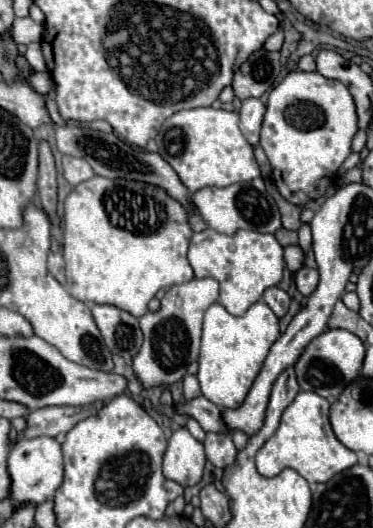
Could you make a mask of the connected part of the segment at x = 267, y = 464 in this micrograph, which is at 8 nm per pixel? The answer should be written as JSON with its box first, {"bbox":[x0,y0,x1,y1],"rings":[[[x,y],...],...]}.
{"bbox":[257,391,357,483],"rings":[[[299,391],[293,403],[283,411],[281,423],[273,437],[267,439],[265,445],[257,451],[257,471],[263,477],[275,477],[285,467],[289,467],[295,469],[309,483],[325,483],[333,475],[337,475],[337,471],[355,465],[357,455],[335,437],[329,425],[329,407],[331,405],[325,397],[319,397],[311,391]]]}

